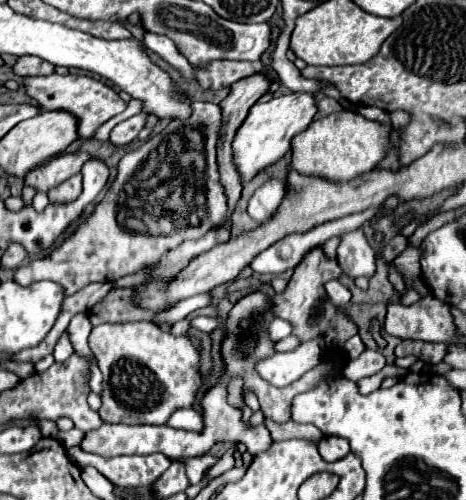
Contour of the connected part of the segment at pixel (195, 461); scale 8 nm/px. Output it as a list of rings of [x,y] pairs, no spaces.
[[[211,454],[201,457],[191,458],[185,462],[185,470],[191,484],[197,484],[202,480],[202,473],[215,465],[218,458]]]

